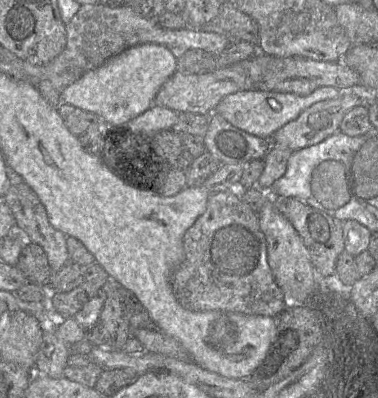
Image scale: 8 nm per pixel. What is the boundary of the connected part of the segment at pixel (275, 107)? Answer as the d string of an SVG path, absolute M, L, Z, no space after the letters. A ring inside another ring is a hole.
M329 86L319 87L307 96L256 90L241 91L224 97L215 107L213 113L220 115L233 126L249 134L269 139L275 132L288 122L295 120L301 112L311 105L337 98L340 94L340 90Z

